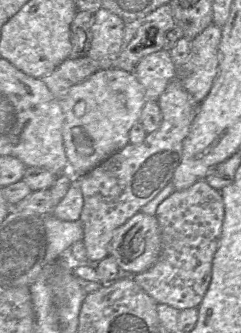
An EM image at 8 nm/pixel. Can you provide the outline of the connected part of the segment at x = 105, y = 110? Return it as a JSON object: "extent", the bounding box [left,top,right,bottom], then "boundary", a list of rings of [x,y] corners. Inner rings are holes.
{"extent":[59,68,146,177],"boundary":[[[112,68],[97,71],[73,85],[59,101],[64,115],[62,135],[68,172],[73,177],[82,177],[129,143],[129,131],[140,119],[146,97],[133,72]],[[78,101],[86,105],[81,116],[74,113]]]}

